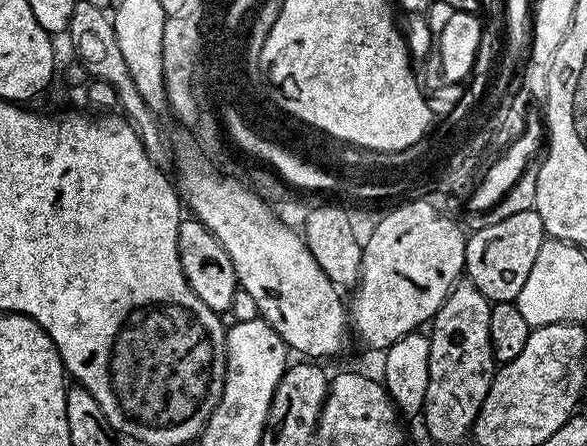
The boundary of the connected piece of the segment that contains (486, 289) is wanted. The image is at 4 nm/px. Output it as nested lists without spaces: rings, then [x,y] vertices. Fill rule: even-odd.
[[[522,210],[522,214],[502,218],[502,222],[494,222],[494,226],[472,232],[464,246],[467,279],[490,302],[515,301],[522,286],[526,286],[526,278],[530,278],[534,258],[538,258],[538,250],[542,250],[545,239],[542,218],[538,218],[534,210]]]

